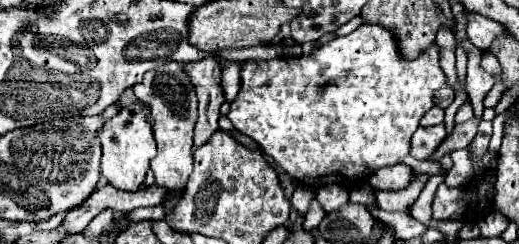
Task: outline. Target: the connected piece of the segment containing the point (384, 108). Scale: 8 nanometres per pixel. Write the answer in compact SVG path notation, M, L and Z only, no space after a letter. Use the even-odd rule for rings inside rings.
M362 25L350 35L334 37L310 55L244 61L240 69L240 91L230 103L228 119L308 189L338 181L342 167L344 173L358 173L358 177L366 179L376 169L396 165L410 153L410 137L418 129L424 113L434 107L434 91L448 87L438 63L438 45L432 45L422 55L406 61L398 55L398 41L386 27Z

